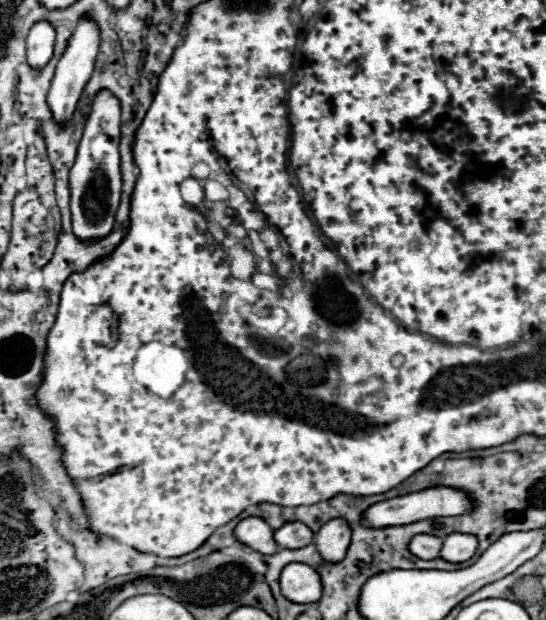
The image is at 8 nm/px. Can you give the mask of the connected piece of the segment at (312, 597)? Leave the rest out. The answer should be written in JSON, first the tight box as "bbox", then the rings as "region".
{"bbox":[280,563,320,603],"region":[[[290,563],[280,575],[280,589],[292,603],[316,603],[320,599],[320,577],[304,563]]]}

